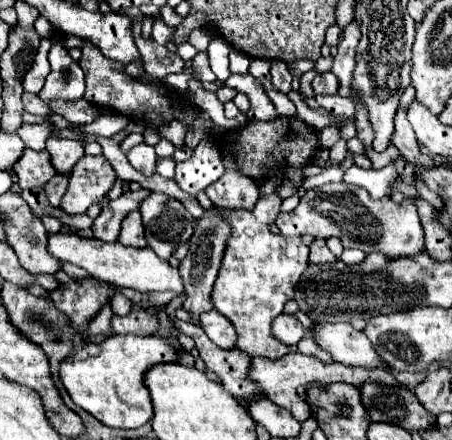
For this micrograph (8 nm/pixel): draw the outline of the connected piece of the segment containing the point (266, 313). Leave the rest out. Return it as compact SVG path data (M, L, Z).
M279 193L261 195L253 211L225 211L233 233L227 241L227 251L211 293L211 301L213 307L233 323L237 331L235 347L245 351L249 357L275 359L295 351L295 347L283 345L279 339L273 337L271 323L279 313L283 313L283 305L293 299L293 287L309 265L309 247L303 245L299 237L283 237L269 231L267 223L273 221L279 211Z

